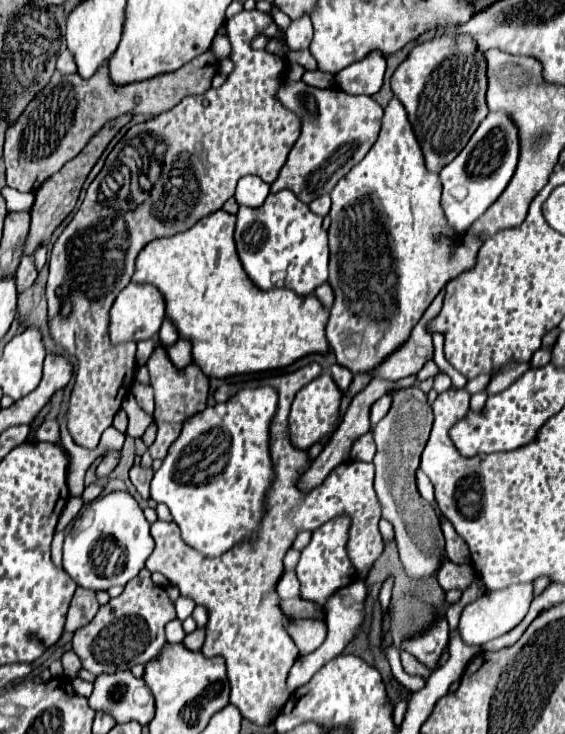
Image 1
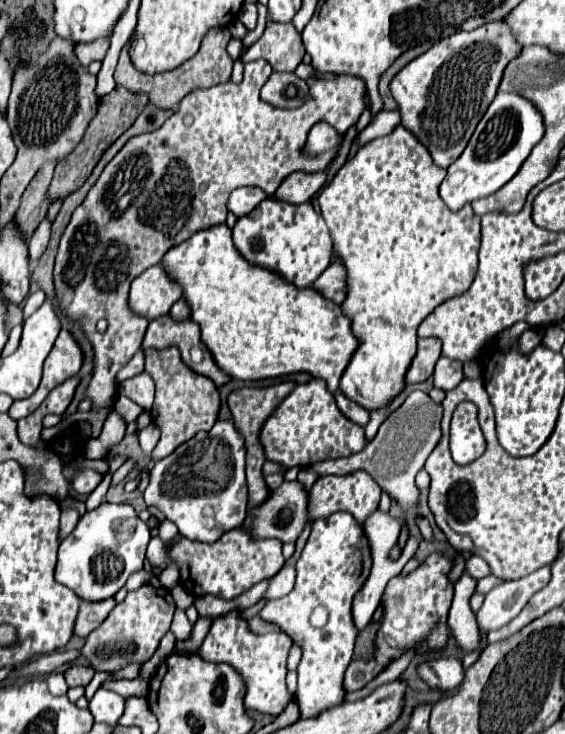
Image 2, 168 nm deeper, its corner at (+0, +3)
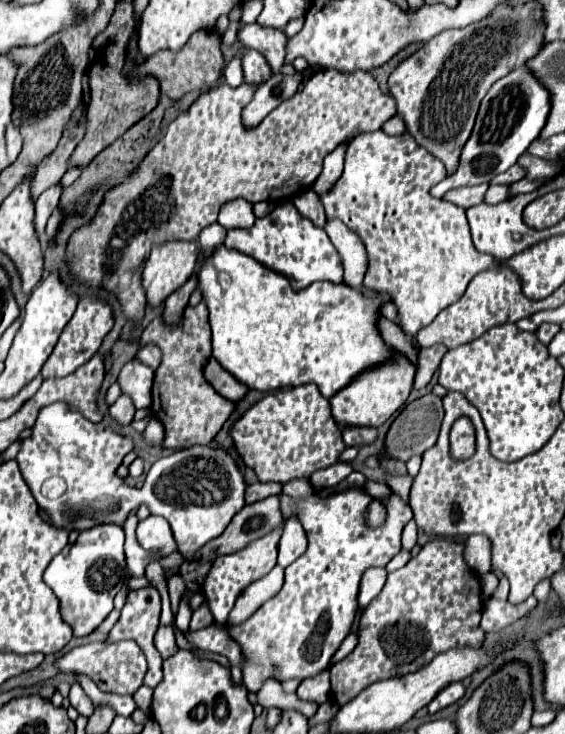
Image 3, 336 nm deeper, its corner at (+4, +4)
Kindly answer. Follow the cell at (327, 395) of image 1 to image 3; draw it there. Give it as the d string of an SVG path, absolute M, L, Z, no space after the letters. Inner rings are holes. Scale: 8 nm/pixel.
M302 384L298 388L284 388L268 394L254 406L250 406L244 416L234 424L232 438L246 466L254 468L260 482L288 482L292 478L310 478L312 472L338 462L346 444L342 440L342 430L338 428L330 402L320 394L316 384Z

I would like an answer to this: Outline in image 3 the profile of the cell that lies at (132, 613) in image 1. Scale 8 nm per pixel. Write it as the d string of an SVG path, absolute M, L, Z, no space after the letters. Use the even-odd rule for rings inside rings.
M148 586L148 588L142 588L142 590L130 590L128 596L126 596L126 604L120 612L120 618L118 622L114 624L114 628L108 632L108 638L104 640L106 644L112 644L112 642L118 642L118 640L134 640L142 652L146 654L146 660L148 660L148 672L146 672L146 686L154 688L160 680L162 680L162 658L154 646L154 634L158 630L158 620L160 620L160 594L156 588Z

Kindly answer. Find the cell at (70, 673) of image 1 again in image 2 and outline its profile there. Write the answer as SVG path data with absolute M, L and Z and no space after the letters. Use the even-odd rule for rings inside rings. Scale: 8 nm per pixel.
M72 665L68 671L66 671L66 683L70 685L70 687L78 687L78 685L82 685L82 687L86 687L88 683L90 683L90 679L94 677L94 669L90 669L90 667L80 667L80 665Z

